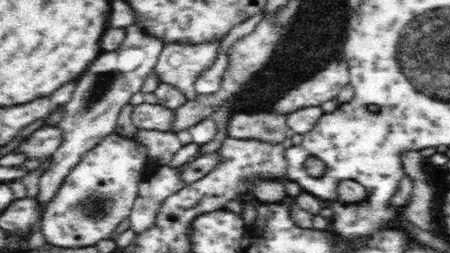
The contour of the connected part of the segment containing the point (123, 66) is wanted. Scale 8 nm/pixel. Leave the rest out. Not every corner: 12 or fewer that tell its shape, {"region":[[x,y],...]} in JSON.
{"region":[[134,23],[63,105],[63,141],[40,176],[43,206],[114,132],[164,43]]}

